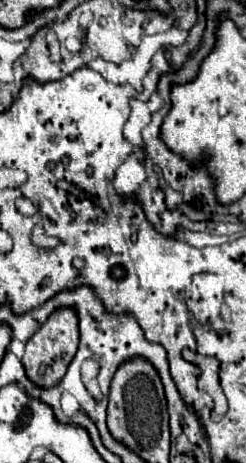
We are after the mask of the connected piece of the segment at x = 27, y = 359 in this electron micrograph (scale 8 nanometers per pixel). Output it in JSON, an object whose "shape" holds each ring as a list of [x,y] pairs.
{"shape":[[[70,309],[54,311],[48,317],[48,321],[26,343],[26,353],[22,357],[22,365],[26,369],[28,379],[42,389],[56,387],[62,381],[62,377],[66,375],[68,365],[72,363],[72,359],[76,355],[76,349],[78,349],[78,319],[76,319],[76,313],[70,311]]]}

